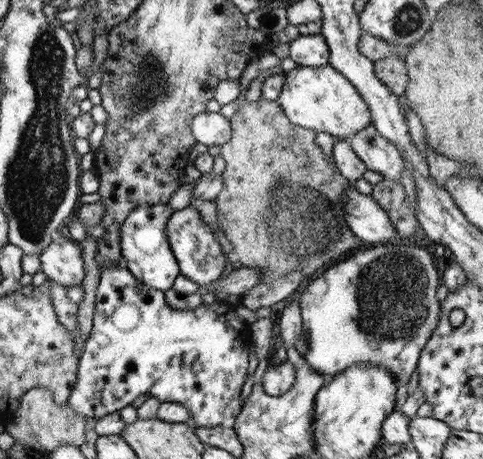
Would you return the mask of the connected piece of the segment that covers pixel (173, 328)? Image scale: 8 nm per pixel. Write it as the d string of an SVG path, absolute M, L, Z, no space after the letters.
M108 264L108 266L104 266L104 268L100 270L99 282L95 293L96 300L94 301L92 327L88 338L85 340L82 355L78 358L76 383L67 399L68 407L70 407L74 413L82 415L83 418L90 417L90 419L94 419L94 417L96 417L97 420L103 415L118 412L122 407L130 406L130 403L132 403L138 395L145 395L145 397L160 400L160 403L176 402L186 406L186 410L190 412L190 419L188 419L188 421L192 427L225 425L228 419L235 419L237 414L240 413L240 409L242 409L239 397L242 384L247 376L246 366L248 365L250 339L246 325L235 320L232 315L232 309L227 303L213 302L210 305L202 304L196 309L172 309L166 304L164 293L141 284L125 267L118 264Z

